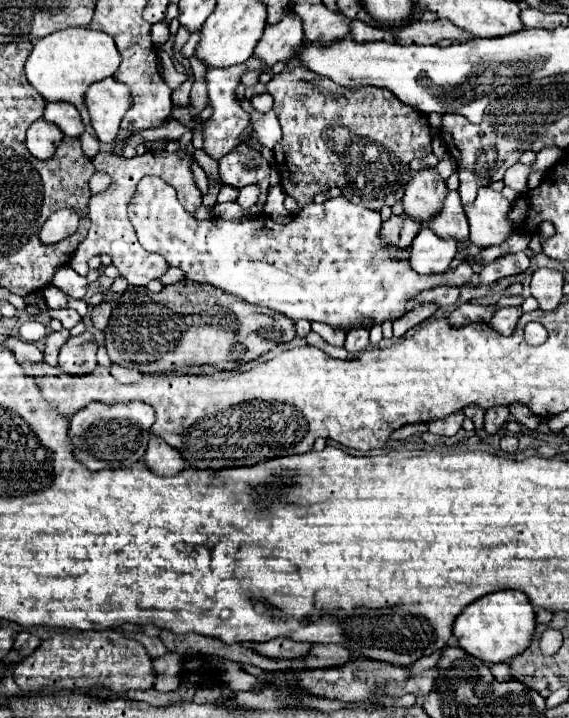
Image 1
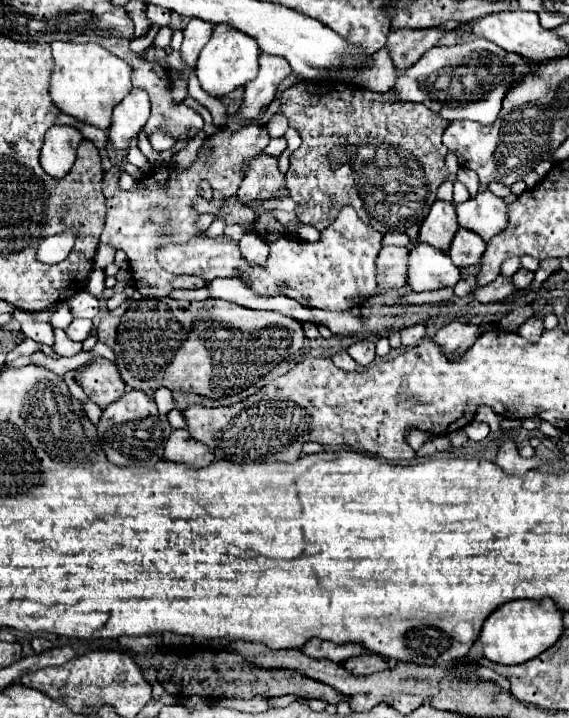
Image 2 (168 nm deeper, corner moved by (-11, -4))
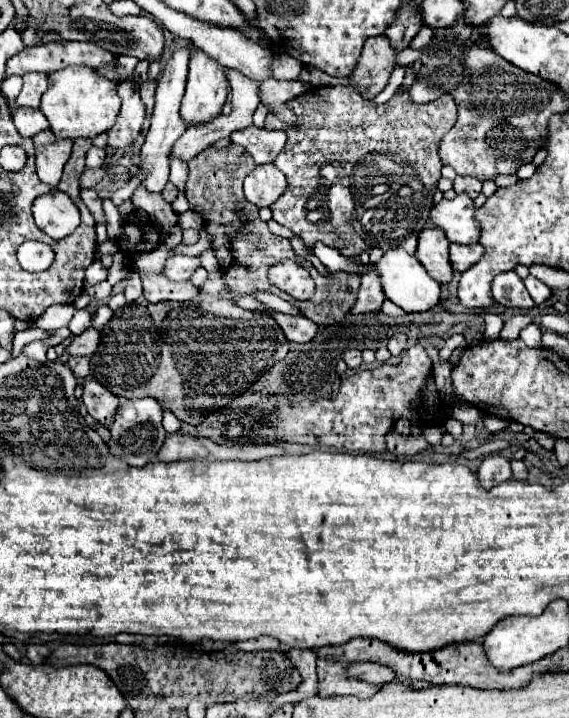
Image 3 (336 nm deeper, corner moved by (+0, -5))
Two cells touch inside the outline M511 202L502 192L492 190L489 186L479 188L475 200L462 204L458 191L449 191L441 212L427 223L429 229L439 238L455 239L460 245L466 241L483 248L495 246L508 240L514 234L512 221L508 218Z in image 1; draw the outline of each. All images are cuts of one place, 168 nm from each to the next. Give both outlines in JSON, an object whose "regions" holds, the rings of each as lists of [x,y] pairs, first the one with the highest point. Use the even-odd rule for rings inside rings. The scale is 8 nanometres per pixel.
{"regions":[[[[489,186],[479,188],[475,200],[464,204],[466,219],[470,226],[468,240],[483,248],[495,246],[514,234],[512,221],[508,218],[511,202],[502,192]]],[[[449,191],[441,212],[427,223],[439,238],[455,239],[460,245],[468,241],[470,226],[458,191]]]]}

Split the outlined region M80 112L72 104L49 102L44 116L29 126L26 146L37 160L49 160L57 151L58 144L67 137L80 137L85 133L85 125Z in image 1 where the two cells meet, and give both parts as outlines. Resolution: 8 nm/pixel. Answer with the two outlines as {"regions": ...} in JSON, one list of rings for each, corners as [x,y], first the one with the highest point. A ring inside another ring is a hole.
{"regions":[[[[49,102],[46,105],[43,118],[57,125],[61,133],[67,137],[80,137],[85,133],[85,125],[80,112],[72,104],[65,102]]],[[[40,118],[27,129],[26,146],[37,160],[49,160],[56,153],[58,144],[64,137],[65,134],[61,133],[57,125]]]]}

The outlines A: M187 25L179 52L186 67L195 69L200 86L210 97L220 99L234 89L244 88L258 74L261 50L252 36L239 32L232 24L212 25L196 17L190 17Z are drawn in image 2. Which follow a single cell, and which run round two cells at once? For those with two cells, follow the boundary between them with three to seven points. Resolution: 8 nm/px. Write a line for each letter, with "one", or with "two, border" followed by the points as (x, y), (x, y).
A: two, border (215, 25), (209, 39), (199, 51), (194, 64), (195, 68)

